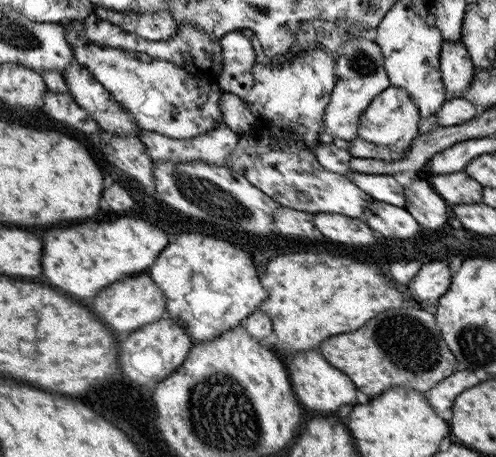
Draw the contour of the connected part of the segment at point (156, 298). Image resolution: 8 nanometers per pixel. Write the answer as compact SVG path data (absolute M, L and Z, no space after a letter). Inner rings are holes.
M144 273L113 282L105 290L99 290L99 294L93 298L93 310L103 320L103 324L111 324L111 330L115 334L129 334L143 325L165 317L165 297L149 274Z

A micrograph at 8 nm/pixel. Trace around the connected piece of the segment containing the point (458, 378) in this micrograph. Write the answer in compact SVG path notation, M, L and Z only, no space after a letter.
M469 370L453 372L451 376L443 378L441 384L432 386L431 390L425 394L425 398L431 404L431 408L435 410L435 414L439 414L439 418L449 420L454 398L465 388L471 388L475 384L477 384L477 378L473 376L473 372L469 372Z

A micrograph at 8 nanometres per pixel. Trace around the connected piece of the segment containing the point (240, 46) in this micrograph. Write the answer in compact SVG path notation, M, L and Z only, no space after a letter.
M240 31L227 32L218 43L222 57L215 84L221 91L230 92L243 102L253 85L250 70L257 56Z

